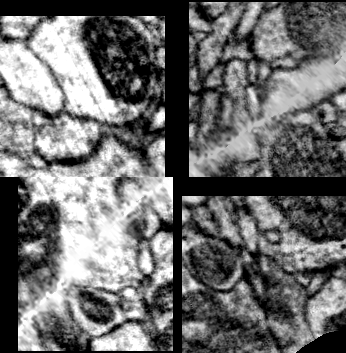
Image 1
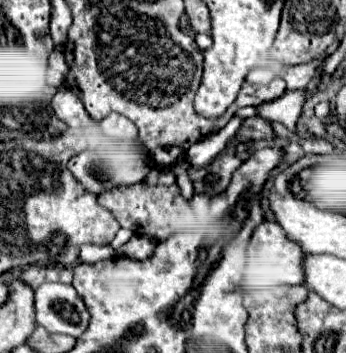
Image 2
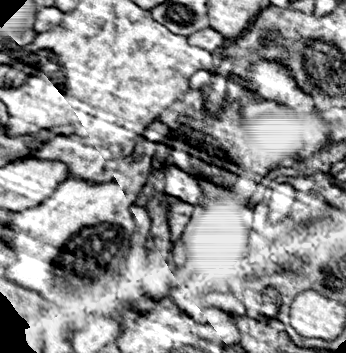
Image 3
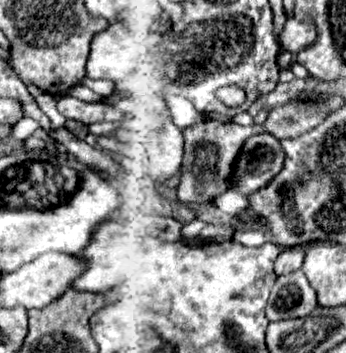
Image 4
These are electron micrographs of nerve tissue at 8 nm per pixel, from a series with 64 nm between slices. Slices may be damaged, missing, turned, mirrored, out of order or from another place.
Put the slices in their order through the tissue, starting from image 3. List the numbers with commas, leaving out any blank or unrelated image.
3, 4, 1, 2

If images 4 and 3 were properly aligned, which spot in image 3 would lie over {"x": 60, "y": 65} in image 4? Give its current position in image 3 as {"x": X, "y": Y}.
{"x": 160, "y": 332}

